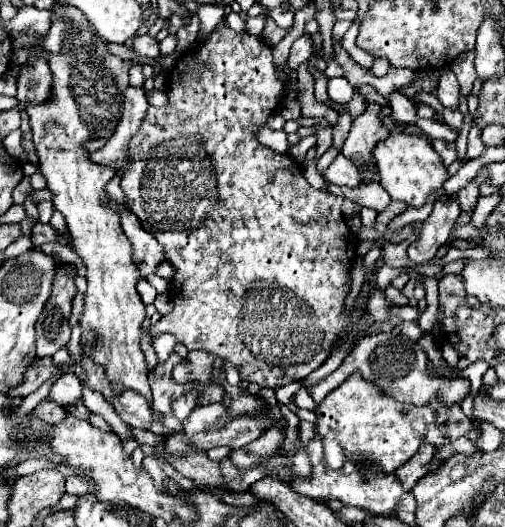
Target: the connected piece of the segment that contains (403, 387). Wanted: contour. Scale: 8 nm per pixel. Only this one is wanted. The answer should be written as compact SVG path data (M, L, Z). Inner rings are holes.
M377 333L377 335L363 337L353 347L353 351L345 357L341 367L337 371L333 371L329 377L325 377L319 385L307 387L313 401L321 403L327 393L331 393L335 387L339 387L357 369L363 373L363 377L367 381L379 385L389 395L393 395L397 401L405 401L405 403L413 403L413 405L425 405L433 397L439 397L445 405L453 405L453 403L461 403L471 391L471 383L467 379L447 381L447 379L435 379L435 377L427 375L427 355L409 337L405 337L401 333Z

